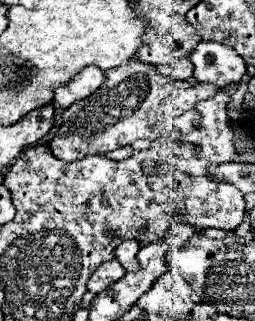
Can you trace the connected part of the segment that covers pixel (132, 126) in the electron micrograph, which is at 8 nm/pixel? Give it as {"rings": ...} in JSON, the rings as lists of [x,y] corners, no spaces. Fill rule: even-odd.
{"rings":[[[130,62],[126,66],[120,68],[112,68],[106,72],[106,82],[100,90],[96,90],[92,96],[72,104],[70,108],[66,108],[62,112],[62,124],[58,126],[54,138],[50,140],[50,150],[52,154],[56,154],[56,158],[64,160],[64,162],[74,162],[78,158],[90,156],[90,154],[104,154],[108,150],[116,150],[120,146],[132,144],[138,138],[146,138],[146,140],[156,140],[158,136],[167,136],[175,140],[180,140],[184,130],[196,120],[194,117],[188,117],[188,110],[194,110],[198,102],[208,100],[210,96],[214,96],[218,92],[216,86],[208,86],[208,84],[190,84],[186,80],[174,80],[168,78],[164,74],[160,74],[156,70],[156,66],[148,66],[144,62]]]}

